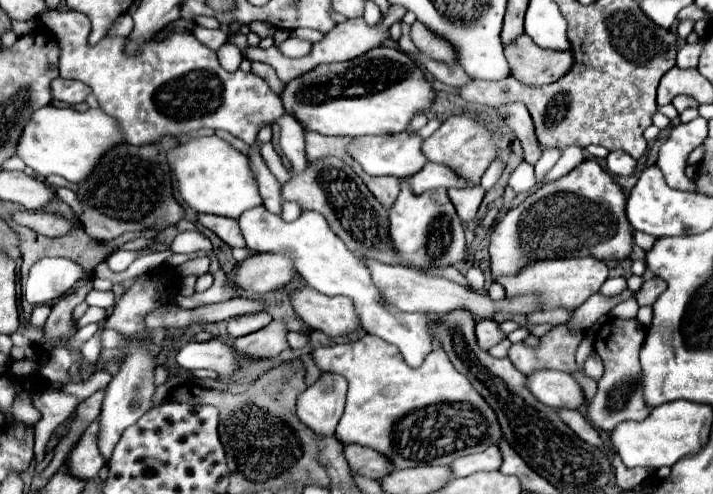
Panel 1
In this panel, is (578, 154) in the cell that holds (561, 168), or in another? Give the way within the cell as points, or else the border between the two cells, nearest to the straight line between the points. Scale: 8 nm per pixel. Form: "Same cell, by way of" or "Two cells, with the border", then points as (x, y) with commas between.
Same cell, by way of (569, 160)

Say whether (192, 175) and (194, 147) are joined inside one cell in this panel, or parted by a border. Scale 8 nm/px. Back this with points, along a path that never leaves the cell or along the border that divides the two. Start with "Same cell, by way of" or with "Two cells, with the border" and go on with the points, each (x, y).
Same cell, by way of (192, 161)

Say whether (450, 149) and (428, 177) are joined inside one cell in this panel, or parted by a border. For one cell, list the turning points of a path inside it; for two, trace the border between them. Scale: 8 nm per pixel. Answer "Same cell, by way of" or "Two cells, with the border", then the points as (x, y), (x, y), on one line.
Two cells, with the border (428, 162), (444, 164), (445, 166), (451, 167), (451, 170), (454, 170), (456, 175), (459, 175), (460, 177), (466, 179), (468, 188)

